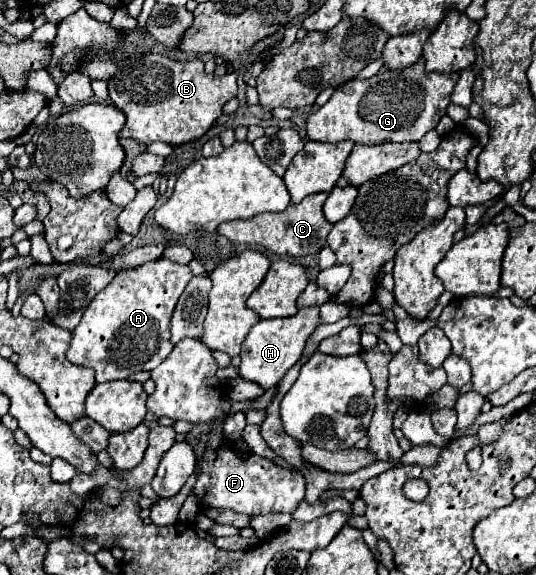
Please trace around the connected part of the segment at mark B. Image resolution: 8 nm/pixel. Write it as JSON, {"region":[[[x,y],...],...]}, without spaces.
{"region":[[[143,54],[133,58],[125,70],[109,78],[111,104],[125,112],[127,122],[119,136],[133,138],[145,146],[153,142],[165,142],[181,146],[199,140],[221,116],[223,106],[237,94],[237,74],[213,76],[203,72],[203,62],[189,60],[177,62],[161,54]]]}

